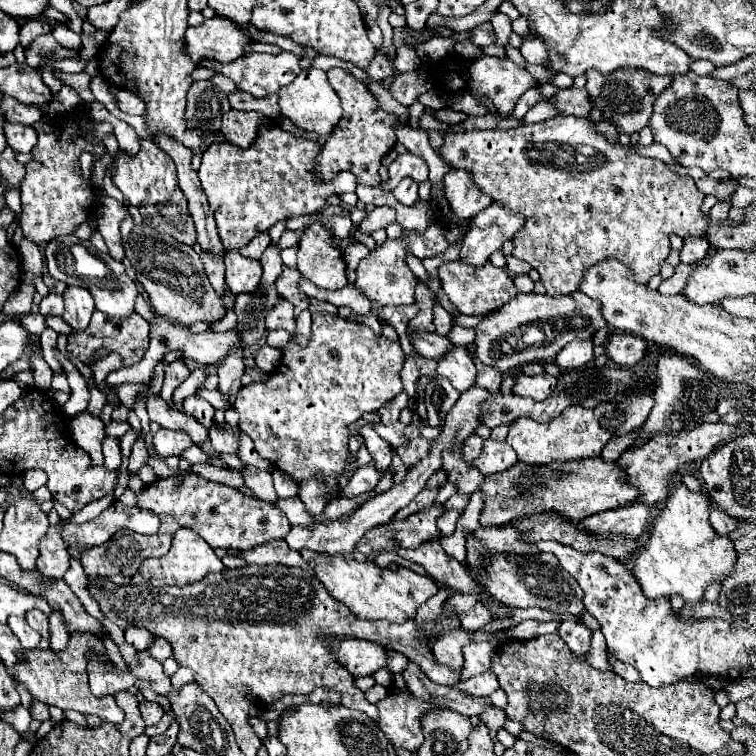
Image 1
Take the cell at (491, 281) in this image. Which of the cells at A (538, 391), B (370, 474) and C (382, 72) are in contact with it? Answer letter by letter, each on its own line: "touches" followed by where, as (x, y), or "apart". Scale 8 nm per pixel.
A: apart
B: apart
C: apart

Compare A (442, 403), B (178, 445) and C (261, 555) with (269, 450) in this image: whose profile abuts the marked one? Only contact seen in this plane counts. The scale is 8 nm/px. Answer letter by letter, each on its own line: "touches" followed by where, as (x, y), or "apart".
A: touches (400, 374)
B: apart
C: apart

